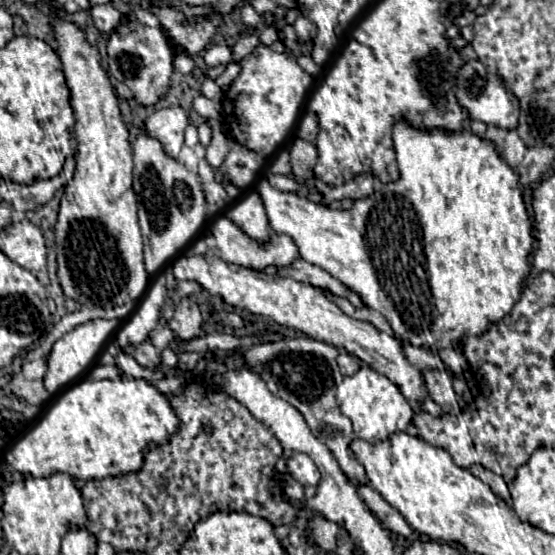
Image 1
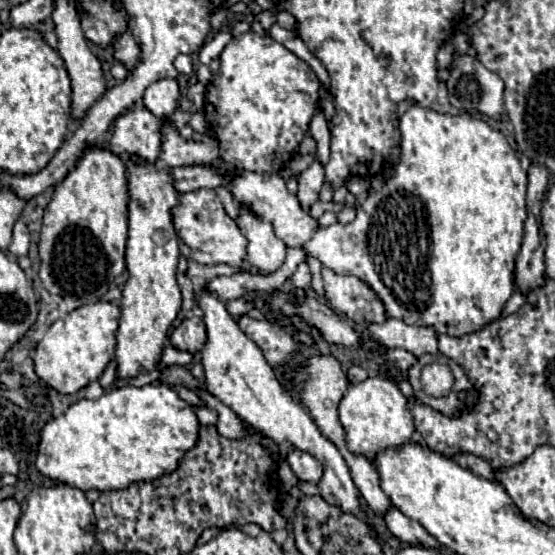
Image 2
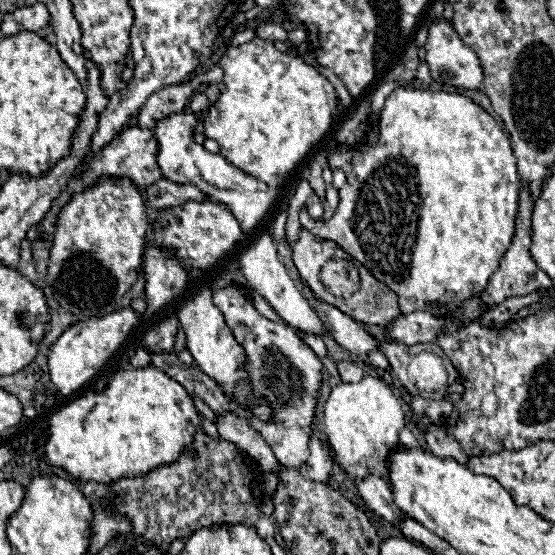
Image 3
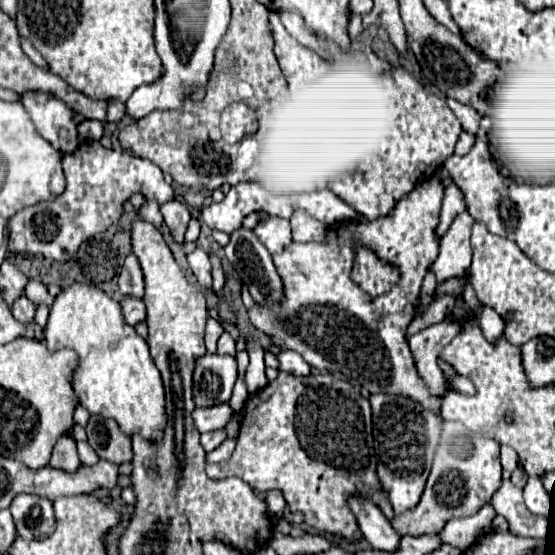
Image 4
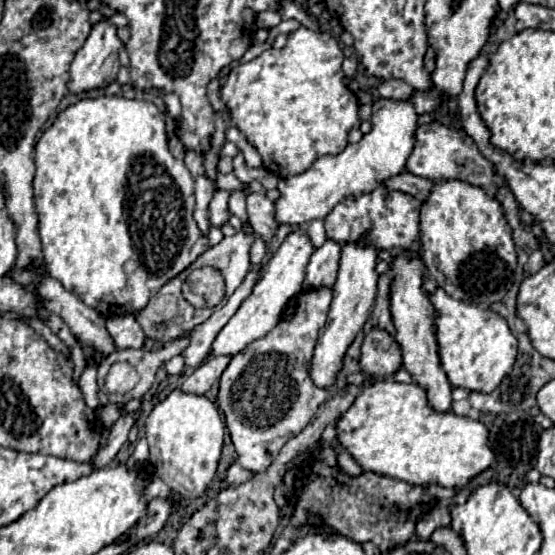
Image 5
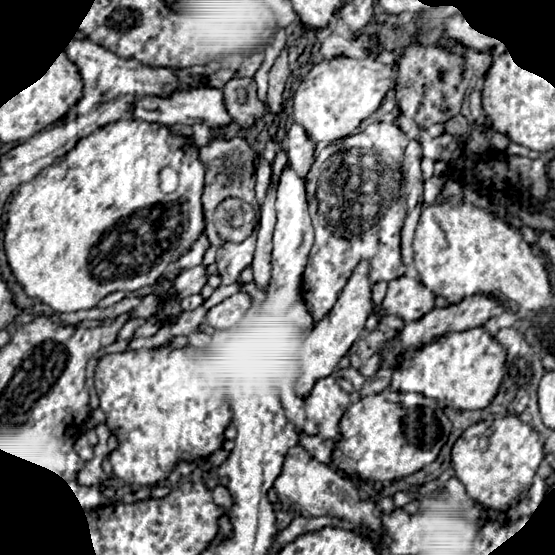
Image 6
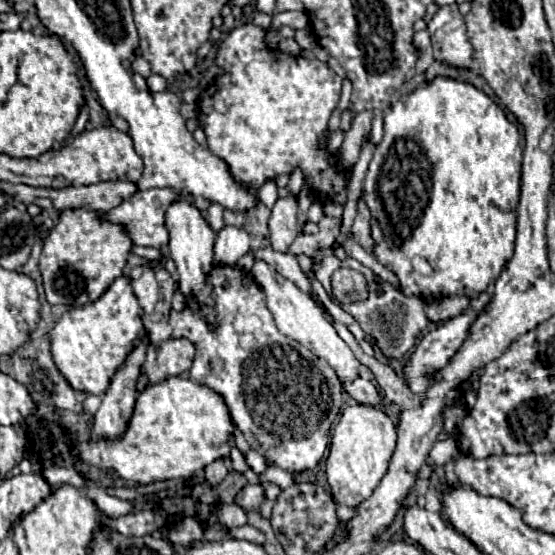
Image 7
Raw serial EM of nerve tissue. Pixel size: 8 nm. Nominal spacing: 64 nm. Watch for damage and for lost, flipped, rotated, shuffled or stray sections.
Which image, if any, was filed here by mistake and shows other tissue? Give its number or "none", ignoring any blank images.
4

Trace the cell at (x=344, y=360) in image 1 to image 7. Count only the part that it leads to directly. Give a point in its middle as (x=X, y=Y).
(x=364, y=392)

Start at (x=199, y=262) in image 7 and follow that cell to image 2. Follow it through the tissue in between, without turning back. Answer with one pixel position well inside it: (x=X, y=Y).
(x=237, y=373)

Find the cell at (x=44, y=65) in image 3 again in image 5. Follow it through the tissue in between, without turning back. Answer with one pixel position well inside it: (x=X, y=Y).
(x=539, y=96)

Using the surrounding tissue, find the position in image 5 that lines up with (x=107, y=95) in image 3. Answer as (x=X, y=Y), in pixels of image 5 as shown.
(x=454, y=88)

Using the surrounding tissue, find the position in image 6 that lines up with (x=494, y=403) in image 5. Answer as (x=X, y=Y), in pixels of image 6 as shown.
(x=519, y=347)

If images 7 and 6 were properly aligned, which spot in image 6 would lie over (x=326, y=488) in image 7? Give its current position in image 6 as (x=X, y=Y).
(x=395, y=96)

